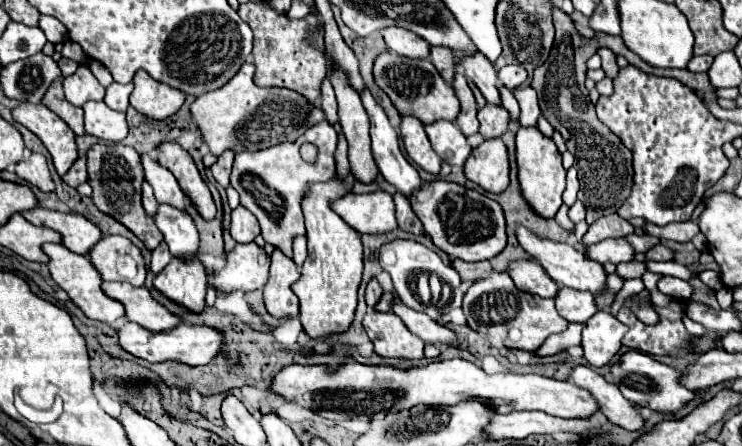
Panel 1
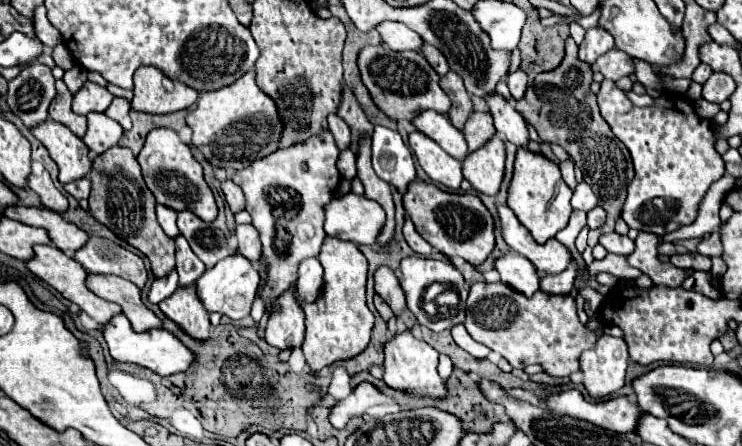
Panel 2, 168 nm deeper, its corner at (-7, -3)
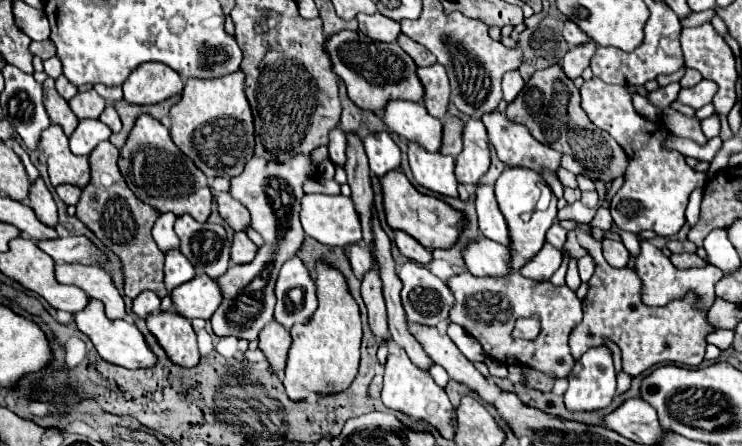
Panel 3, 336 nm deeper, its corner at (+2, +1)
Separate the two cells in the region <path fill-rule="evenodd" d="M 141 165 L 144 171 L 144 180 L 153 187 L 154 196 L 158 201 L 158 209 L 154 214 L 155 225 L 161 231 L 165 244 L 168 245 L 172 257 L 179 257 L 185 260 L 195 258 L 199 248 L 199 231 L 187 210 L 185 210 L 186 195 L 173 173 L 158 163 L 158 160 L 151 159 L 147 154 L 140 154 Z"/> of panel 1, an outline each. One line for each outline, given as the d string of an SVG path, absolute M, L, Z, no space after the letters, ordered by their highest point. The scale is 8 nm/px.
M140 154L141 165L144 171L144 180L153 187L154 196L158 204L170 202L170 205L185 210L186 195L173 173L151 159L147 154Z
M161 202L154 214L154 221L172 257L185 260L195 258L200 243L199 231L187 210L170 205L170 202Z

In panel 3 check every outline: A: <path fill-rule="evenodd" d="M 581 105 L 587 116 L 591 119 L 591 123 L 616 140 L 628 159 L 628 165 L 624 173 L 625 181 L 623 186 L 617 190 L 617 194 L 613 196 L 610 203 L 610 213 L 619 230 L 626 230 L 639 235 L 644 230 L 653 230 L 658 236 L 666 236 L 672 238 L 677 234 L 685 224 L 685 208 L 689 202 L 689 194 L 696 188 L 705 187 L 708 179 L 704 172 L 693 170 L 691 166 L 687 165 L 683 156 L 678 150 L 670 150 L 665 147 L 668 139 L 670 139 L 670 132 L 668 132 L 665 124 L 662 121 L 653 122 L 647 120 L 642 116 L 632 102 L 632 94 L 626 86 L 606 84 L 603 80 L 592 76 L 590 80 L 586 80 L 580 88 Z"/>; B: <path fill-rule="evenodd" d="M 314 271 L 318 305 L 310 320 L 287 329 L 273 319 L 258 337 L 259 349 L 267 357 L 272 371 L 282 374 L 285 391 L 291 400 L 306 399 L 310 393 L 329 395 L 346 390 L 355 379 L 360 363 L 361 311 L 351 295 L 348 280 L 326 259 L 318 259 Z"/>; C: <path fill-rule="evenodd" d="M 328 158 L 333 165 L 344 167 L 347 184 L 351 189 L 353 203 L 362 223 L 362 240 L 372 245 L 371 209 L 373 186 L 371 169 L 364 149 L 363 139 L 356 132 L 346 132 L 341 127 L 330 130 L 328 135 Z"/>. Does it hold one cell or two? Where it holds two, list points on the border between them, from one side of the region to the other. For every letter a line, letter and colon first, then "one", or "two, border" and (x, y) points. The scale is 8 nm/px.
A: one
B: two, border (290, 329), (291, 345), (287, 352), (282, 374)
C: two, border (346, 133), (345, 150), (344, 166)

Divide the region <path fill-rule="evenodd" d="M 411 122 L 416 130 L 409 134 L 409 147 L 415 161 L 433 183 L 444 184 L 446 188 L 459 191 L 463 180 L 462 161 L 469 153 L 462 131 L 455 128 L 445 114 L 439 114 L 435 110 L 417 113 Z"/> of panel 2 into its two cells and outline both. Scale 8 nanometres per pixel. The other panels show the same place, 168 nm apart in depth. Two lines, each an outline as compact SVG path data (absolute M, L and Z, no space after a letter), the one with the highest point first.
M426 110L417 113L411 122L416 131L428 136L452 158L460 161L466 159L469 152L462 131L455 128L445 114L439 114L435 110Z
M414 130L409 134L409 147L425 174L433 183L444 184L446 188L460 190L463 180L462 161L452 158L436 142Z

